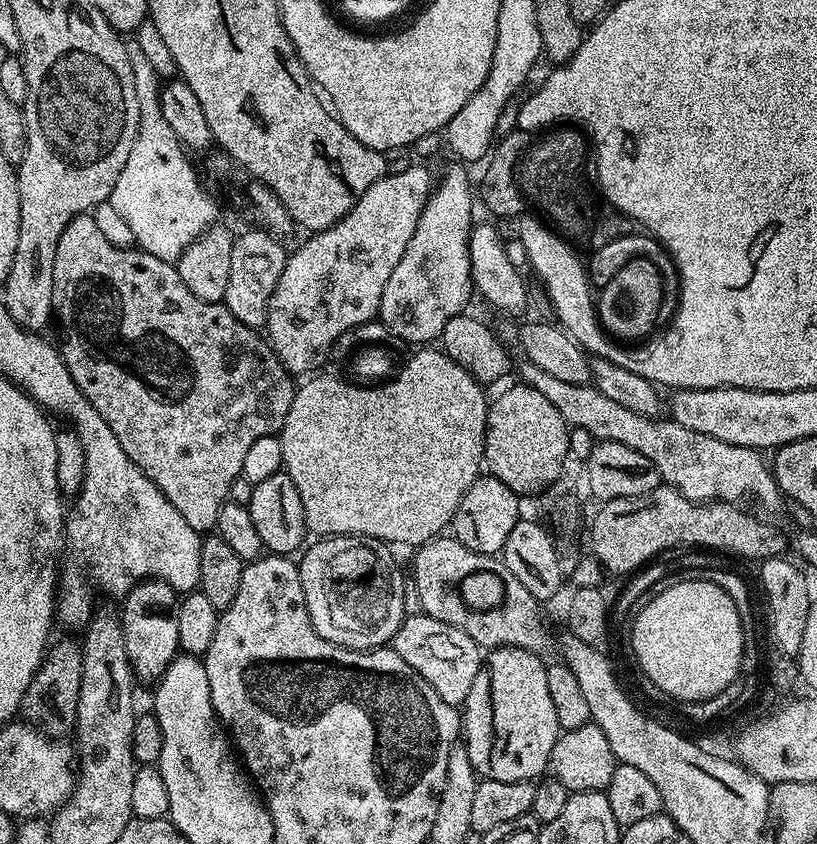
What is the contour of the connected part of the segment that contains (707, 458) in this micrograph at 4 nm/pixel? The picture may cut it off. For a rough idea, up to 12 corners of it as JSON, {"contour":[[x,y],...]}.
{"contour":[[519,379],[593,441],[650,458],[693,502],[779,510],[757,449],[628,410],[591,383]]}

